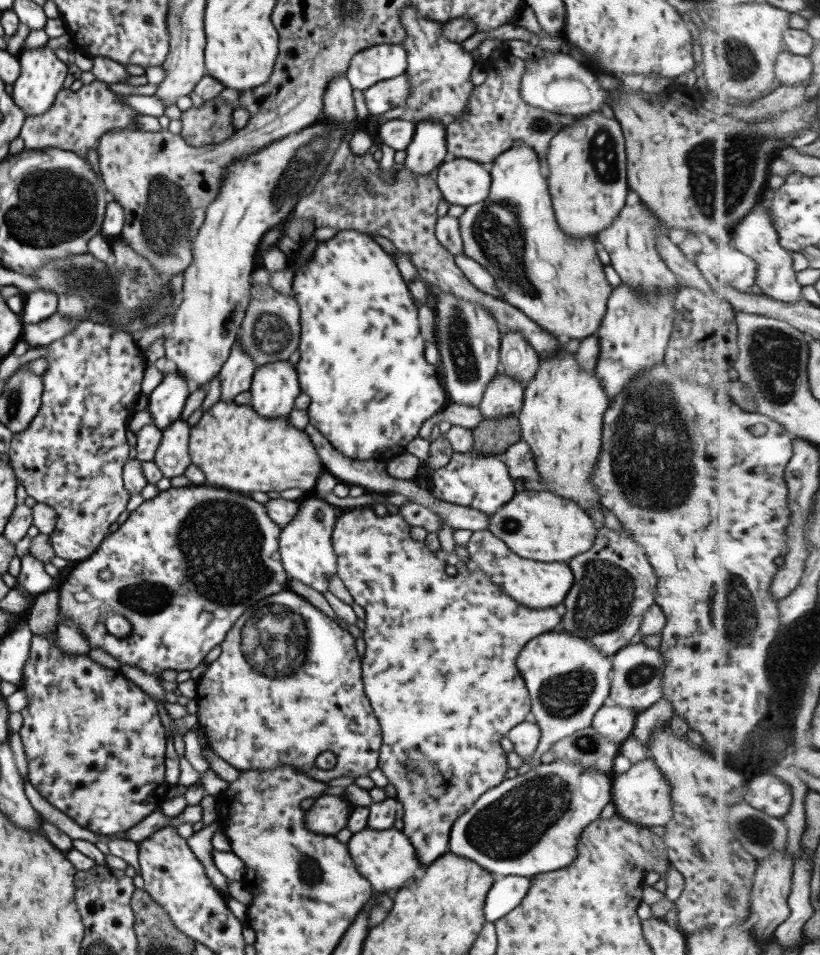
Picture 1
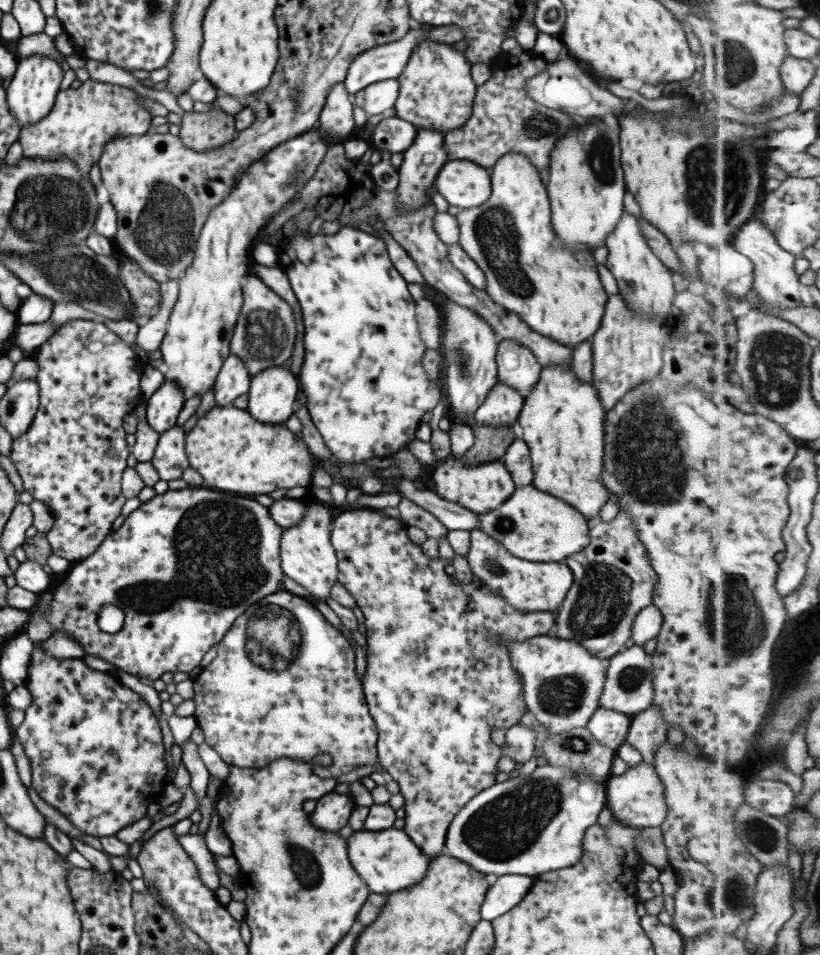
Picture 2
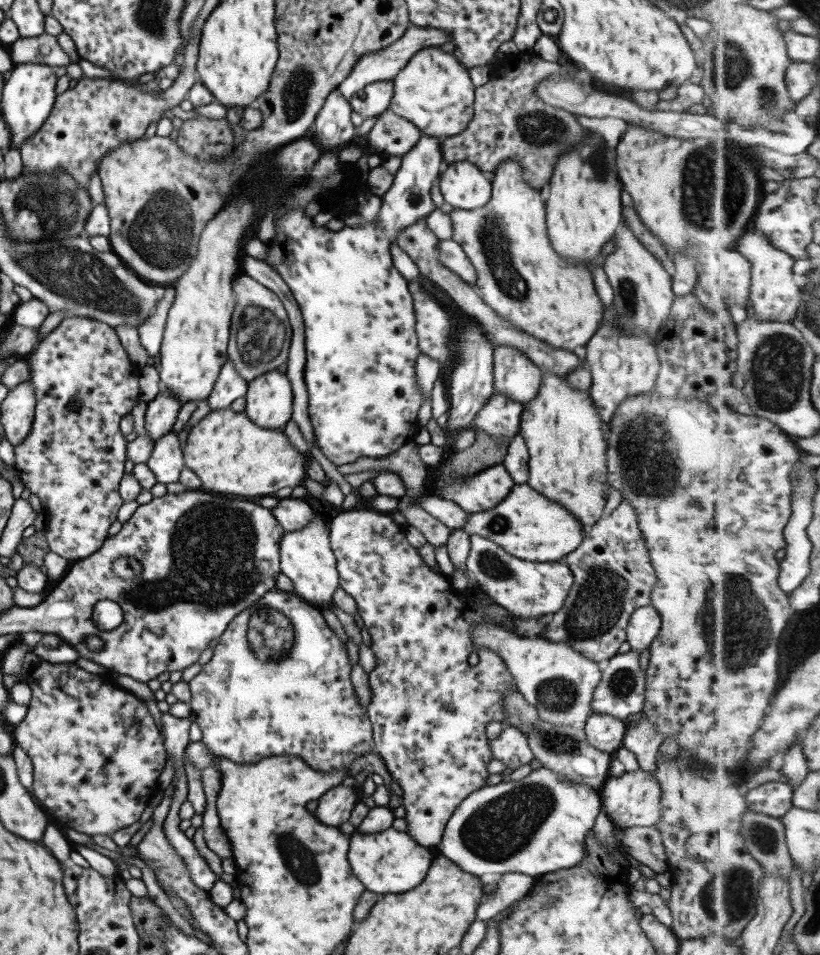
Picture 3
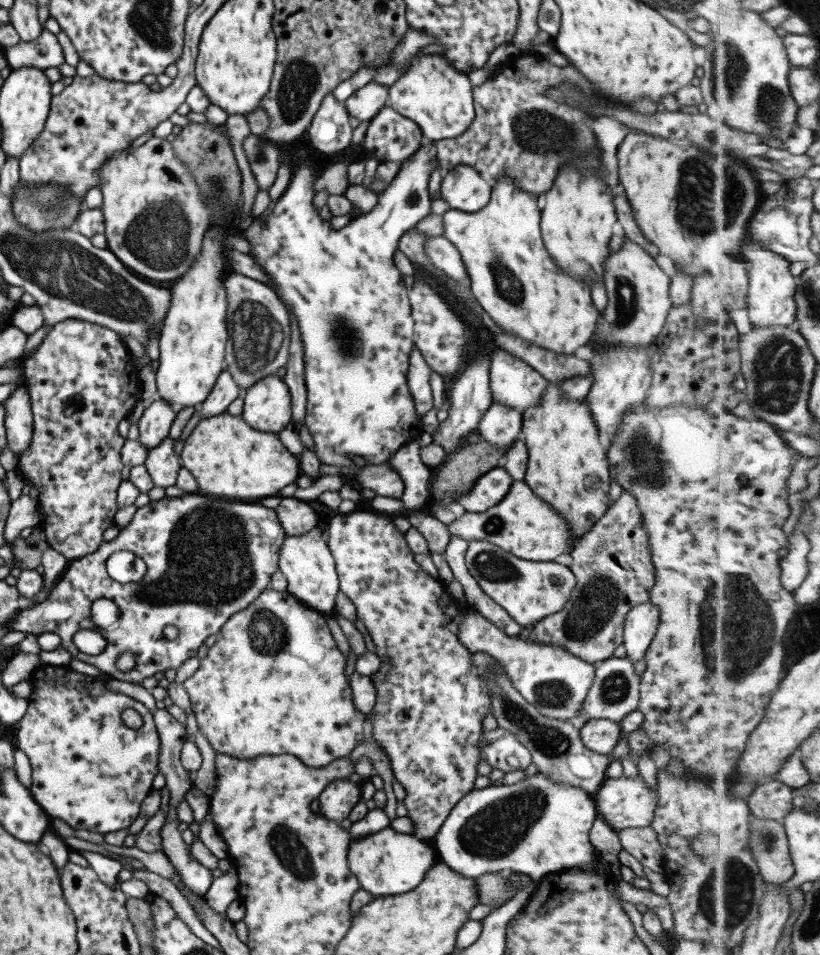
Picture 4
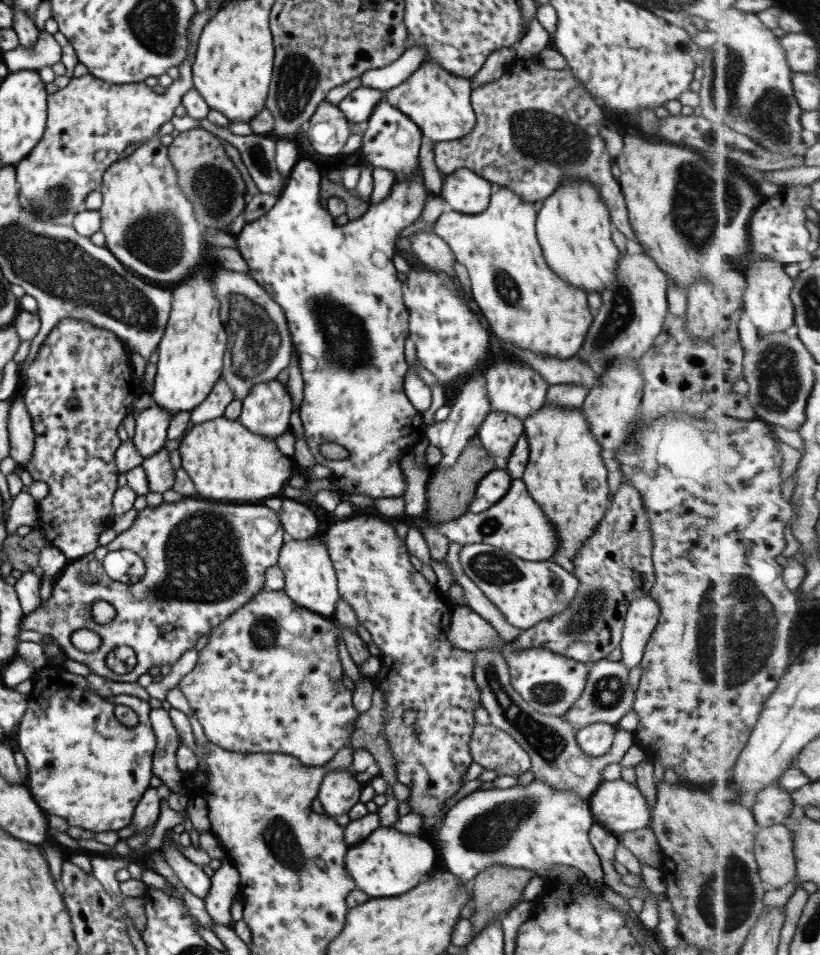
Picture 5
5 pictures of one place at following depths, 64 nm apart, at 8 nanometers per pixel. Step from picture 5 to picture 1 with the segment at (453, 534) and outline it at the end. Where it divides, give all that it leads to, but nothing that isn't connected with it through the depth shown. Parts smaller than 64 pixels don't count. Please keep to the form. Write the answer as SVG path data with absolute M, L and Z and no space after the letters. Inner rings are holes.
M523 490L515 492L499 510L489 515L487 529L507 548L527 560L567 562L593 545L595 529L590 516L579 504L552 492Z

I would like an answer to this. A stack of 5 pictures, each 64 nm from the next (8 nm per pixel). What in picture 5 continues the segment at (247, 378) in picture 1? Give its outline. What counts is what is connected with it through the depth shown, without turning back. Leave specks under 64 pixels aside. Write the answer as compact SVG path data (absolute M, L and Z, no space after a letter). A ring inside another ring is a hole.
M219 378L215 381L209 394L189 412L189 421L197 425L207 420L219 418L225 412L226 406L233 400L233 394L225 380Z

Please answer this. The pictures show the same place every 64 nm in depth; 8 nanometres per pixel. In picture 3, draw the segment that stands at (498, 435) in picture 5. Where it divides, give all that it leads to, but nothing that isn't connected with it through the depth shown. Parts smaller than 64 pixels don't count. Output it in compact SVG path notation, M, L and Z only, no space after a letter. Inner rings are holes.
M493 391L487 404L475 414L473 424L490 438L511 440L518 434L521 411L519 402L511 402L503 394Z

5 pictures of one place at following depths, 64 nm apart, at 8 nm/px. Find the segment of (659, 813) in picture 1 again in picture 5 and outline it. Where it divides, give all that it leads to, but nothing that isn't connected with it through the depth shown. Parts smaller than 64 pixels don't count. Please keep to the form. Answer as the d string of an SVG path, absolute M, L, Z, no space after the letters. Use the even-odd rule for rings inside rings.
M622 779L601 781L587 800L594 822L615 836L648 827L650 823L647 798L634 784Z

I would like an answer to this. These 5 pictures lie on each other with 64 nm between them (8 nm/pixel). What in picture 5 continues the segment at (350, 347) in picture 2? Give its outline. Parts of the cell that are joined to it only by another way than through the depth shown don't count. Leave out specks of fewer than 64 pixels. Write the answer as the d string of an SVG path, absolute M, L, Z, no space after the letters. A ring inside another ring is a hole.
M307 157L300 158L291 169L289 177L284 182L284 186L280 195L277 196L277 202L263 216L245 223L243 229L236 235L237 252L241 254L241 258L247 264L247 276L251 276L268 296L281 308L285 320L287 320L287 332L290 336L290 344L295 350L297 356L297 364L299 364L299 372L303 380L303 397L301 397L301 405L299 405L298 418L303 428L303 439L306 441L307 449L311 452L315 465L327 466L331 470L331 484L333 484L333 492L340 494L362 494L369 495L370 498L389 498L401 496L405 490L405 479L401 467L399 467L399 458L403 454L407 454L413 449L417 443L425 436L426 427L422 419L422 413L415 410L409 402L403 390L404 376L407 374L408 364L403 358L403 344L409 332L409 320L407 320L407 310L403 307L401 297L401 282L396 277L396 270L391 262L394 251L395 235L403 228L411 225L417 220L424 206L423 202L428 195L425 192L422 181L422 174L418 166L416 174L409 181L397 182L391 187L390 194L385 200L379 204L369 205L367 211L354 221L347 221L343 226L336 226L333 218L323 208L319 197L319 187L322 167L315 161ZM323 443L335 443L343 449L347 450L347 457L341 460L330 460L321 455L317 449Z

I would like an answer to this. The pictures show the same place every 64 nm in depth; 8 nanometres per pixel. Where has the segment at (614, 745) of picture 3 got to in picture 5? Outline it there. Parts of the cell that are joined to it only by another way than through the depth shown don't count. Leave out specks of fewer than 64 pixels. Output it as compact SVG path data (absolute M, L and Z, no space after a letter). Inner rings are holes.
M594 723L576 730L575 742L580 752L587 756L603 756L613 742L613 736L617 726L606 723Z

